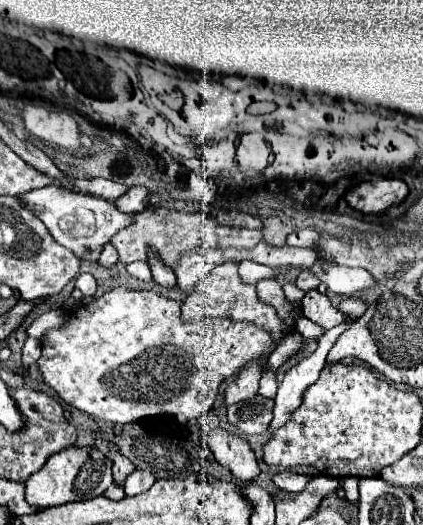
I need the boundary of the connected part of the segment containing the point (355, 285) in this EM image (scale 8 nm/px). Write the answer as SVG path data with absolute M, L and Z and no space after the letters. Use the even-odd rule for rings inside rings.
M317 260L311 268L331 292L359 292L371 288L371 274L363 268L347 268L337 264L323 264Z

